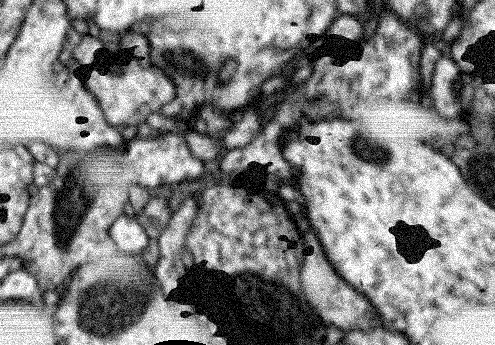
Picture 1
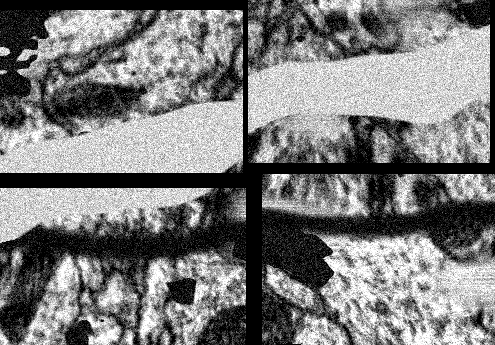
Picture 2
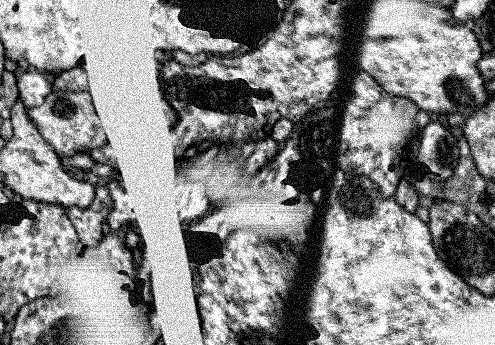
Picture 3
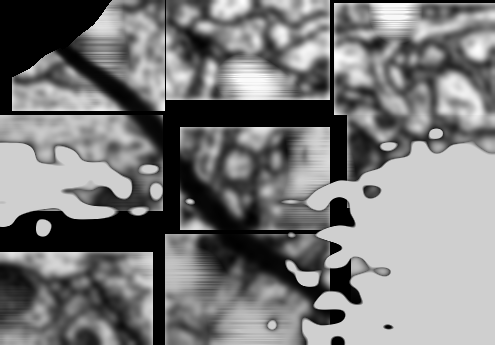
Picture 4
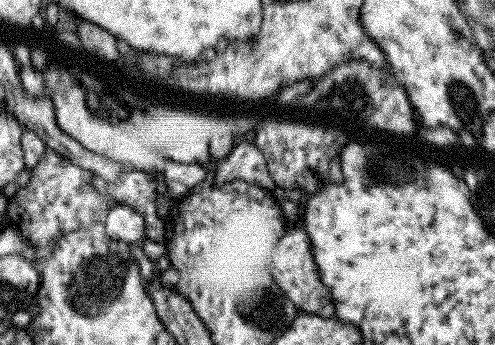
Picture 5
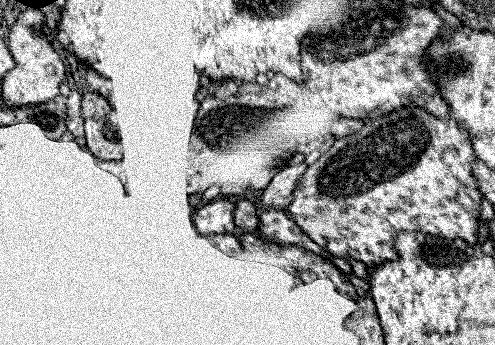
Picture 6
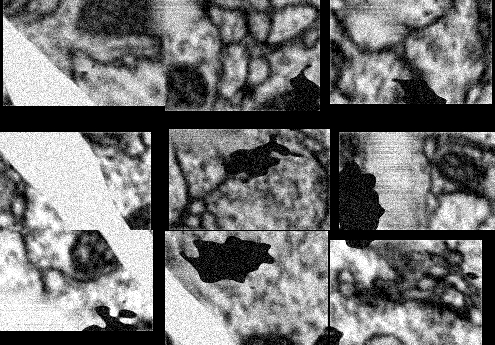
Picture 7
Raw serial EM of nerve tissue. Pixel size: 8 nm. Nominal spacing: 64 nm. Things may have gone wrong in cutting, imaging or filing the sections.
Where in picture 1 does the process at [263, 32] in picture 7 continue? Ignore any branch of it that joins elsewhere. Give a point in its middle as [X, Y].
[202, 147]

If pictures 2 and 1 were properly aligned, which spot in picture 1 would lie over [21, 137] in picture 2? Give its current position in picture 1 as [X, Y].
[123, 85]

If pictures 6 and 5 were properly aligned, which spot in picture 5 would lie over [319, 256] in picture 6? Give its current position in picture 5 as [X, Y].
[268, 187]

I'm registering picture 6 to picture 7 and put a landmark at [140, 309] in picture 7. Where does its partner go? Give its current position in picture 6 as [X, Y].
[349, 76]

